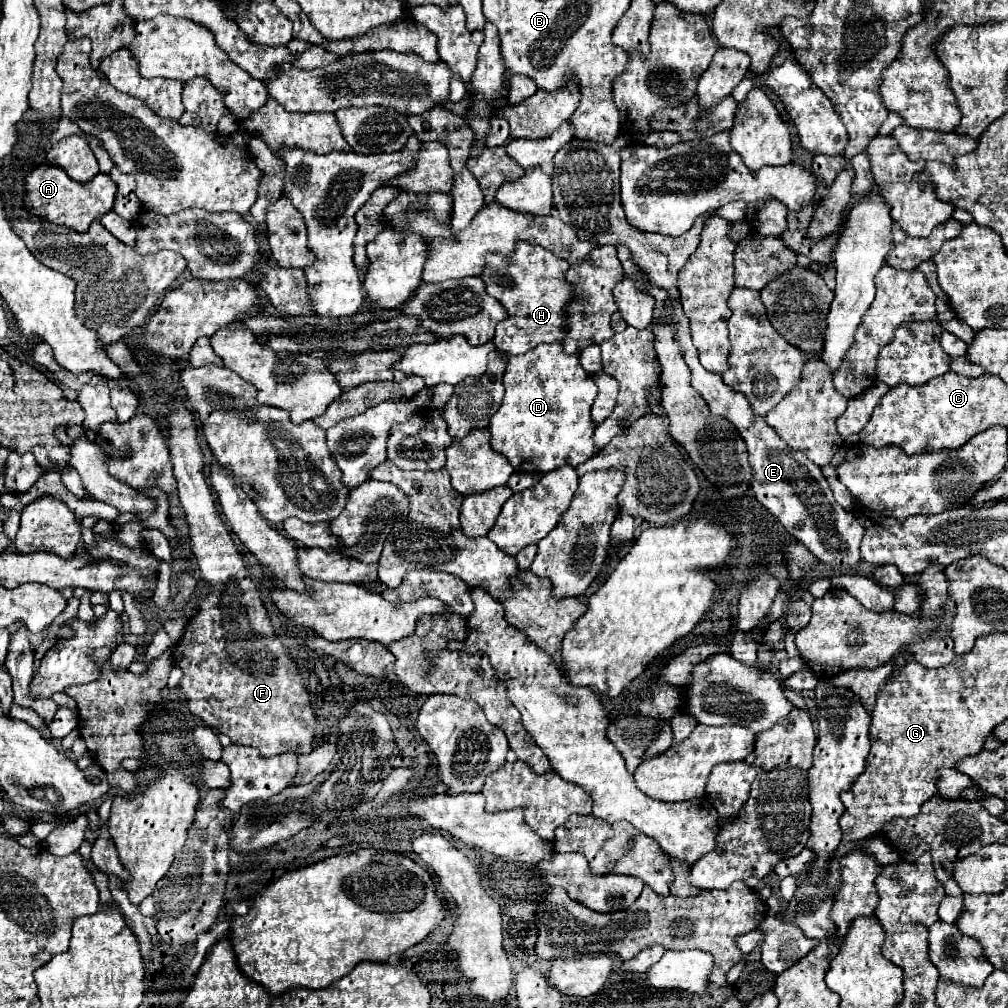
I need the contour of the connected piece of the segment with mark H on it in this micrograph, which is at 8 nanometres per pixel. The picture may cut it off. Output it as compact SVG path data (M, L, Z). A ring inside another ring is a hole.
M523 241L515 247L515 261L499 261L499 257L487 257L487 269L483 271L483 281L487 293L495 297L509 313L495 329L493 343L499 351L507 355L523 355L539 343L561 343L567 337L567 305L575 297L575 285L565 279L567 261Z

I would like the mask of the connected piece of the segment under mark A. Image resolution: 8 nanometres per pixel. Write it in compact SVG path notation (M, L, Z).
M47 163L35 167L25 177L25 189L27 189L25 207L29 213L39 215L51 223L69 227L77 233L85 233L95 219L101 219L105 213L113 211L113 203L117 197L117 183L105 173L97 173L87 183L77 183L77 181L69 179L67 173L63 173L61 169L55 169L53 165L47 165Z

